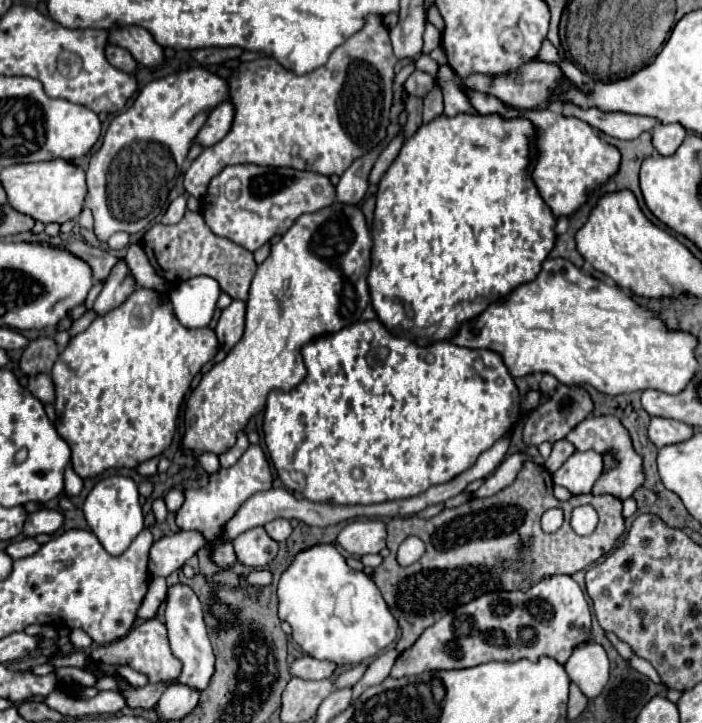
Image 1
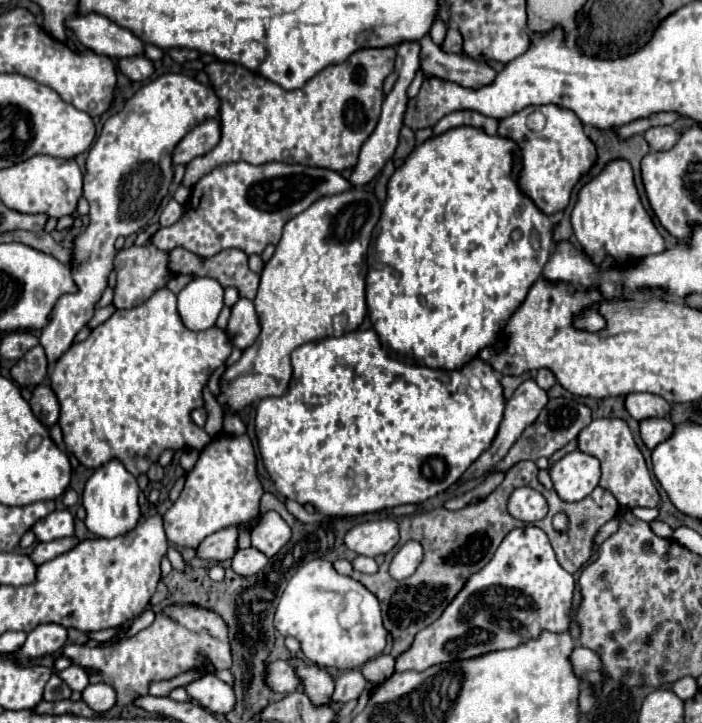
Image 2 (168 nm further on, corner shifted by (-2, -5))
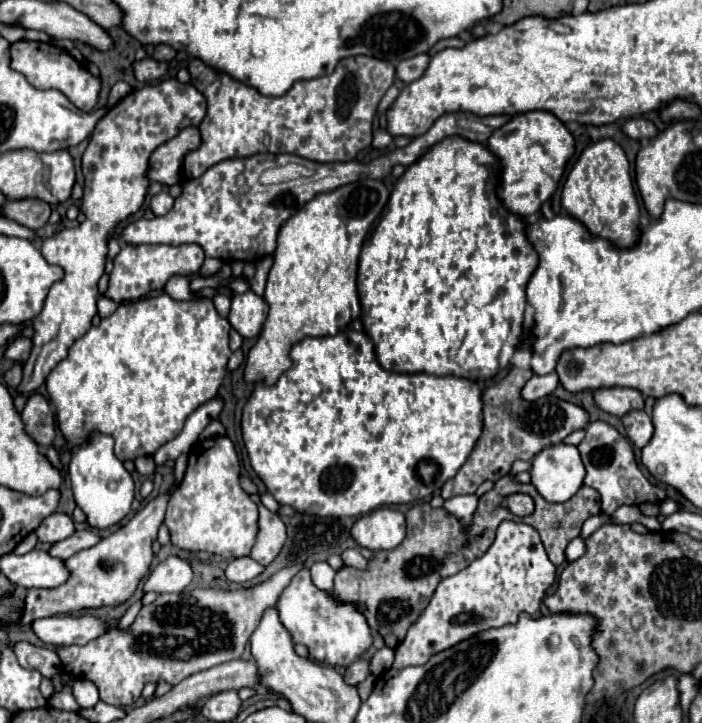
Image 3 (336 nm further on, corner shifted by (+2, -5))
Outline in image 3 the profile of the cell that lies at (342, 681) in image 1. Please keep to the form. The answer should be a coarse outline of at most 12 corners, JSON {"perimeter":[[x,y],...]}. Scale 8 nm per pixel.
{"perimeter":[[378,650],[370,660],[372,676],[384,674],[394,662],[394,650]]}

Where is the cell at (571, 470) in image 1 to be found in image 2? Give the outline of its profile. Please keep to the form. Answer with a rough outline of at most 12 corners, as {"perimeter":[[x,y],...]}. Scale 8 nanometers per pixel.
{"perimeter":[[580,450],[548,468],[564,502],[586,498],[600,480],[598,460]]}

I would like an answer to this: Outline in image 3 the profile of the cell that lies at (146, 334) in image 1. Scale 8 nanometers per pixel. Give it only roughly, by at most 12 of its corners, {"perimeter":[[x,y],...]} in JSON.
{"perimeter":[[210,298],[120,304],[46,378],[72,446],[152,456],[232,354]]}

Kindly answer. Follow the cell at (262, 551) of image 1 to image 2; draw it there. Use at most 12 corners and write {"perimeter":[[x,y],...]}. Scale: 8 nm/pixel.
{"perimeter":[[256,548],[238,550],[232,570],[244,578],[258,574],[268,558]]}

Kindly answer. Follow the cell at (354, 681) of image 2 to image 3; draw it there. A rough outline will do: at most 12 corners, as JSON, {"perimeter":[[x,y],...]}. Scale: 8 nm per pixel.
{"perimeter":[[356,660],[346,668],[344,680],[358,686],[366,680],[368,660]]}

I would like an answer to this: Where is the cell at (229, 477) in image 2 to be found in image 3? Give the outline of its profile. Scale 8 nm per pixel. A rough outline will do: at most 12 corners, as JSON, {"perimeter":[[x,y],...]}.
{"perimeter":[[228,436],[196,442],[164,518],[172,544],[248,556],[258,506]]}

